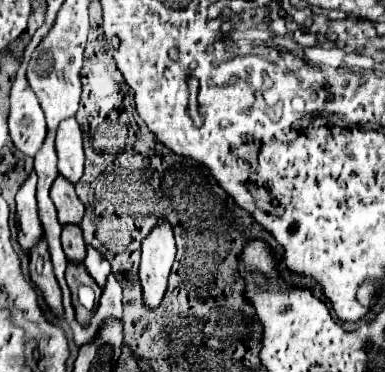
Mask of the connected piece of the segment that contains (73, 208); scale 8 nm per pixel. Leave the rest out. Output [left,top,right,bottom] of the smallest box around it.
[50,176,84,224]

